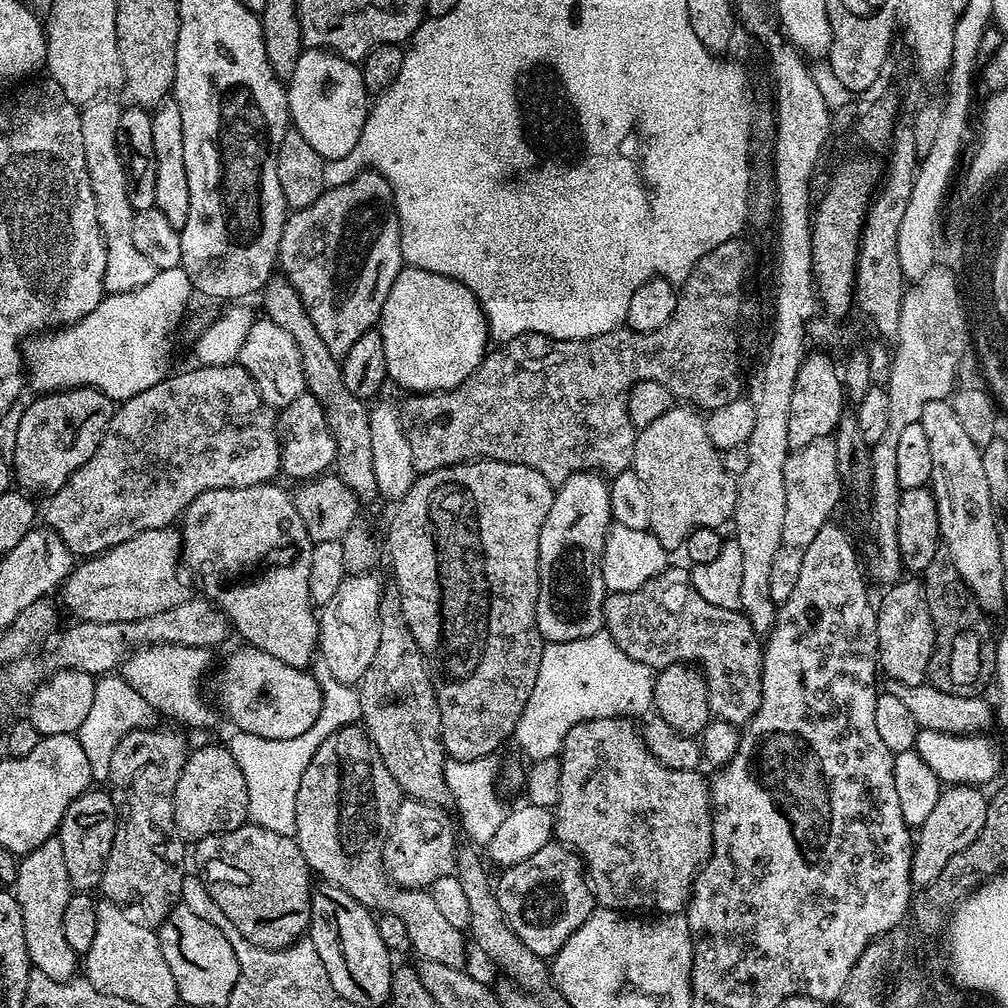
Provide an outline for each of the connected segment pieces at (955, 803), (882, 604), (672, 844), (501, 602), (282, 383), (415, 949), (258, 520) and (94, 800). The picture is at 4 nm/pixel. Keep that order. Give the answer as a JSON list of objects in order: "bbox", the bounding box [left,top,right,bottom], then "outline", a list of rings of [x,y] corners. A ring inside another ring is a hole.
[{"bbox":[912,784,989,889],"outline":[[[970,784],[945,787],[926,822],[919,824],[912,849],[912,882],[917,889],[928,888],[930,882],[942,874],[946,862],[950,862],[958,850],[968,849],[974,838],[982,834],[982,826],[986,826],[989,797],[980,792],[983,791],[979,787]]]},{"bbox":[876,578,934,686],"outline":[[[901,578],[887,589],[876,608],[876,651],[878,664],[888,680],[918,686],[928,679],[930,654],[934,654],[934,622],[926,606],[924,586],[919,579]]]},{"bbox":[554,717,712,914],"outline":[[[608,717],[608,718],[594,718],[592,721],[584,721],[578,723],[568,734],[565,736],[563,748],[560,749],[558,755],[561,764],[561,784],[558,786],[558,800],[554,807],[554,836],[559,843],[569,847],[573,852],[577,853],[581,860],[584,862],[584,871],[588,887],[592,890],[592,899],[600,908],[610,908],[619,910],[625,914],[680,914],[688,907],[688,900],[692,897],[692,882],[696,878],[697,872],[704,863],[707,862],[708,856],[712,853],[712,794],[710,791],[710,784],[707,779],[703,780],[700,777],[699,771],[687,772],[686,770],[670,770],[666,766],[662,766],[662,762],[658,762],[658,758],[654,758],[654,754],[650,754],[650,750],[646,746],[641,729],[636,728],[631,719],[625,717]]]},{"bbox":[386,460,556,760],"outline":[[[467,460],[465,464],[455,464],[449,468],[439,468],[433,472],[425,472],[417,475],[416,481],[410,486],[410,490],[395,505],[396,513],[392,516],[392,525],[388,528],[388,540],[386,536],[386,552],[392,555],[392,572],[396,575],[394,586],[400,592],[400,601],[402,602],[402,610],[406,614],[406,622],[410,626],[410,630],[414,634],[414,638],[420,647],[420,653],[424,655],[424,659],[428,662],[428,670],[432,673],[432,684],[436,687],[436,701],[438,702],[438,710],[440,711],[440,741],[444,744],[444,751],[451,759],[454,760],[474,760],[481,759],[483,756],[493,755],[503,746],[507,740],[513,739],[513,732],[518,726],[518,720],[522,717],[522,710],[526,707],[527,699],[530,698],[531,691],[537,681],[539,666],[542,661],[542,654],[545,641],[540,637],[538,630],[538,622],[536,621],[536,603],[538,602],[538,590],[540,589],[540,535],[542,534],[542,522],[546,522],[546,514],[550,514],[550,506],[554,502],[556,493],[554,485],[546,478],[542,478],[542,474],[538,474],[538,470],[530,470],[530,466],[522,466],[514,462],[502,462],[501,460]]]},{"bbox":[238,318,305,410],"outline":[[[260,318],[253,323],[250,334],[246,334],[246,342],[242,342],[238,362],[244,367],[246,374],[254,378],[258,394],[273,410],[290,406],[290,402],[305,395],[302,354],[298,354],[294,338],[290,338],[290,334],[286,334],[286,330],[282,330],[282,326],[278,326],[273,320]]]},{"bbox":[295,727,465,968],"outline":[[[363,727],[340,728],[322,742],[302,774],[295,842],[321,881],[346,890],[369,910],[396,915],[405,924],[412,952],[420,960],[464,968],[465,933],[440,913],[431,891],[401,888],[385,873],[384,847],[401,799],[398,782],[386,770],[386,762]]]},{"bbox":[178,482,320,670],"outline":[[[269,482],[258,486],[246,486],[245,488],[219,488],[218,490],[206,490],[190,502],[188,509],[184,511],[182,523],[178,531],[182,541],[182,560],[196,571],[196,576],[200,579],[200,584],[204,587],[203,595],[211,600],[221,612],[228,618],[228,623],[241,636],[245,645],[260,648],[266,654],[278,658],[278,662],[286,662],[286,666],[294,666],[301,670],[307,669],[307,664],[311,662],[312,656],[317,655],[320,643],[320,622],[317,613],[314,611],[314,603],[310,592],[311,574],[311,554],[314,542],[308,536],[306,526],[302,522],[302,517],[298,515],[295,499],[288,496],[279,488],[279,483]]]},{"bbox":[58,790,116,893],"outline":[[[89,790],[70,802],[58,829],[58,838],[66,857],[66,874],[70,874],[70,882],[76,892],[91,893],[99,889],[115,833],[116,807],[107,791]]]}]

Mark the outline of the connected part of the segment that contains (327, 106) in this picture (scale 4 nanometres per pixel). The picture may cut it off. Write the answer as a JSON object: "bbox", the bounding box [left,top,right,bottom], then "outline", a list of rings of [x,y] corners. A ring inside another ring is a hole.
{"bbox":[286,48,370,162],"outline":[[[304,48],[298,62],[294,66],[294,74],[286,81],[288,89],[288,119],[291,127],[310,142],[312,149],[316,150],[325,162],[346,158],[354,146],[358,146],[358,138],[364,129],[370,107],[370,94],[364,85],[360,73],[359,63],[342,58],[336,52],[323,48]]]}

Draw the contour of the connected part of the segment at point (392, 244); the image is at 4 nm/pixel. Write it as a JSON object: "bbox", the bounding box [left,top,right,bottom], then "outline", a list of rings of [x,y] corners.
{"bbox":[278,170,405,358],"outline":[[[375,170],[364,171],[368,172],[357,171],[350,182],[325,190],[314,206],[295,209],[284,221],[278,257],[279,271],[291,282],[294,290],[298,290],[318,334],[322,334],[322,342],[326,342],[330,354],[338,358],[343,358],[346,350],[350,350],[362,334],[379,325],[386,294],[390,294],[394,278],[398,278],[400,269],[405,267],[396,195],[383,174]]]}

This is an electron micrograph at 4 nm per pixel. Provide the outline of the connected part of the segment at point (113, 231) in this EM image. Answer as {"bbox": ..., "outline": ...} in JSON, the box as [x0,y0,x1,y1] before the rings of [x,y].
{"bbox":[80,98,157,294],"outline":[[[97,98],[83,105],[80,114],[82,146],[86,150],[86,170],[90,174],[90,190],[94,190],[94,202],[98,206],[98,222],[108,244],[106,250],[106,274],[104,291],[108,294],[126,294],[146,286],[155,278],[157,269],[150,258],[145,258],[134,246],[133,227],[136,211],[130,206],[128,179],[118,150],[118,118],[121,105],[108,98]]]}

